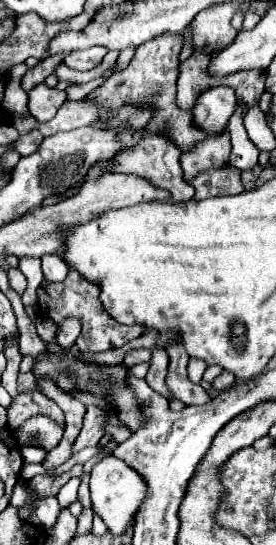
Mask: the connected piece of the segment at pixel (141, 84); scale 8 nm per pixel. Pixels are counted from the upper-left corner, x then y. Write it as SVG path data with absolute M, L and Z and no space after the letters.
M163 33L163 37L155 37L143 45L139 45L135 49L135 55L129 63L129 67L123 73L115 73L111 75L101 87L97 87L93 93L89 93L89 99L97 99L103 105L101 111L101 119L109 117L109 109L111 107L119 107L123 103L139 103L139 105L153 105L157 111L153 115L153 119L149 121L149 125L145 127L147 131L163 131L167 133L177 145L179 149L191 149L197 141L205 139L207 135L197 129L191 123L191 113L181 111L175 103L175 81L179 75L179 53L183 47L183 35L175 35L175 33Z

